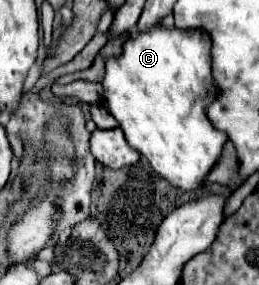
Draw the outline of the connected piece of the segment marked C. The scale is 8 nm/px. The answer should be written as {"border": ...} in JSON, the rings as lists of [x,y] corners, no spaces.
{"border":[[[154,28],[154,30],[150,30],[150,32],[134,34],[134,36],[130,36],[130,38],[124,42],[124,52],[122,52],[122,56],[118,56],[118,58],[108,58],[108,60],[106,60],[106,74],[104,74],[104,80],[102,80],[104,98],[106,98],[106,108],[108,108],[110,114],[118,120],[120,128],[124,130],[124,136],[126,136],[128,144],[130,144],[134,150],[138,150],[144,158],[148,158],[148,162],[150,162],[150,166],[154,168],[156,174],[160,174],[170,186],[180,188],[180,190],[184,190],[184,192],[196,192],[196,190],[204,184],[206,172],[210,172],[210,168],[218,162],[218,156],[222,154],[222,148],[224,148],[224,144],[226,144],[226,140],[228,140],[228,136],[226,136],[224,132],[216,130],[216,128],[210,124],[208,116],[206,116],[206,108],[208,108],[208,106],[218,98],[218,94],[220,94],[220,90],[218,90],[218,86],[214,84],[214,78],[212,78],[210,46],[212,46],[212,42],[210,42],[210,34],[208,34],[206,30],[178,30],[178,28],[166,30],[166,28]]]}

